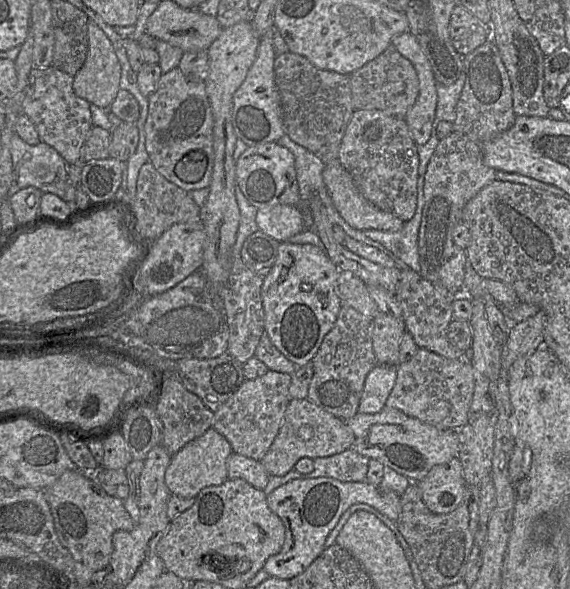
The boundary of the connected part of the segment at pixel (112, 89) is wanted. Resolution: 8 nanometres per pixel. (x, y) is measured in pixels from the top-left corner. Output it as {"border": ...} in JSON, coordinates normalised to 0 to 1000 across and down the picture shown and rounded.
{"border":[[[160,32],[153,44],[154,88],[140,119],[128,129],[128,153],[135,163],[158,177],[191,183],[211,151],[212,112],[195,70],[179,49]]]}

